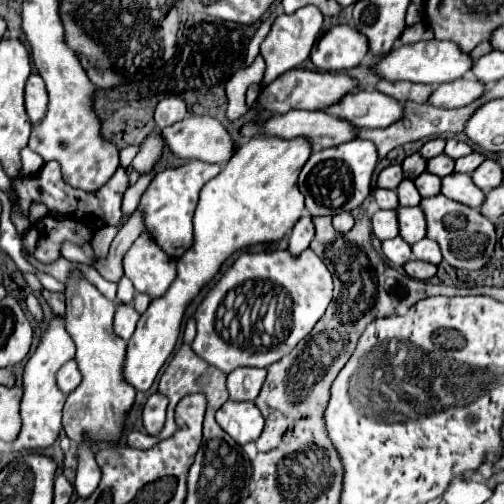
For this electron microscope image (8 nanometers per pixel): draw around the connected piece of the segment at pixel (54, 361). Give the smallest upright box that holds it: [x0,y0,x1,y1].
[12,314,74,452]

